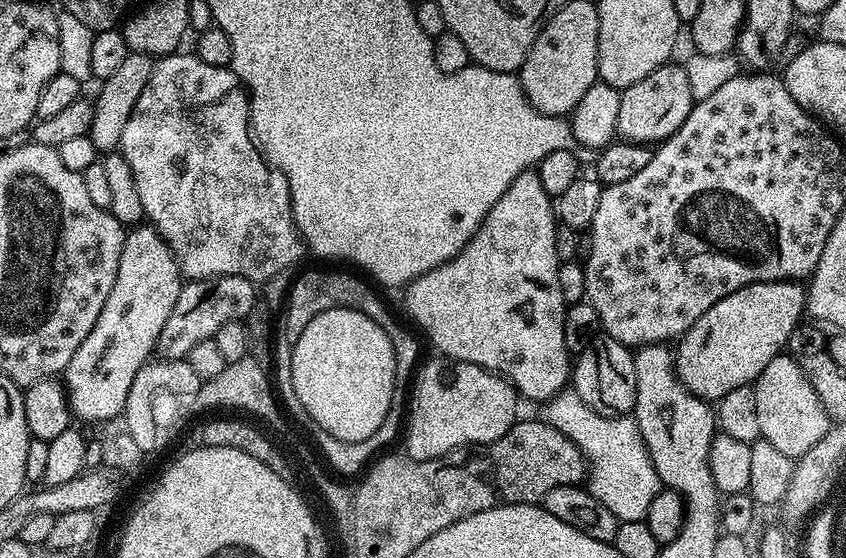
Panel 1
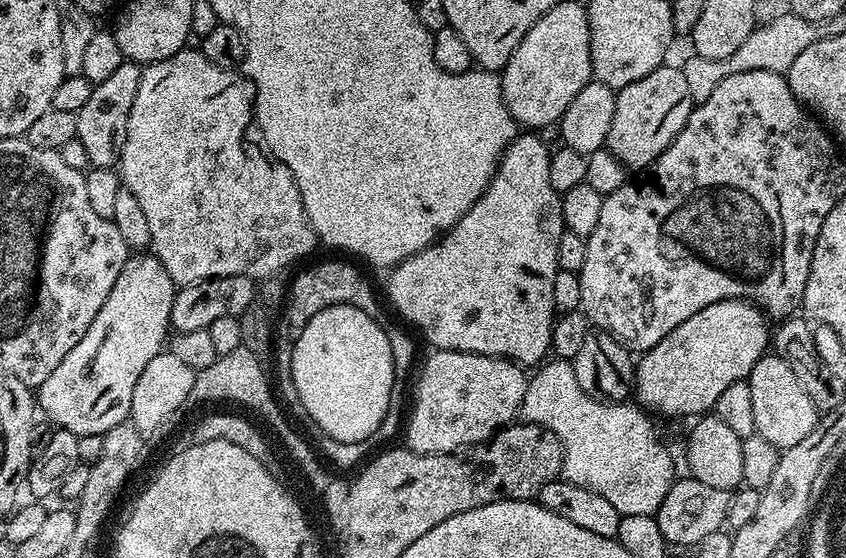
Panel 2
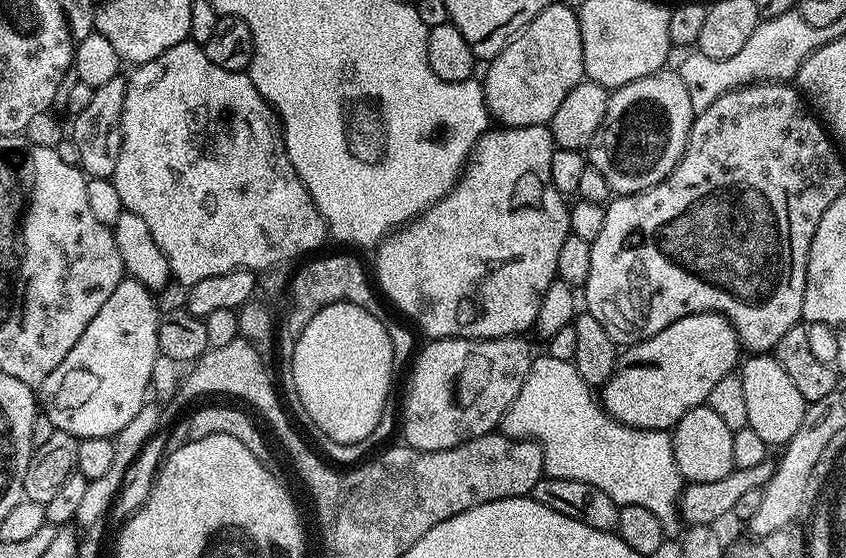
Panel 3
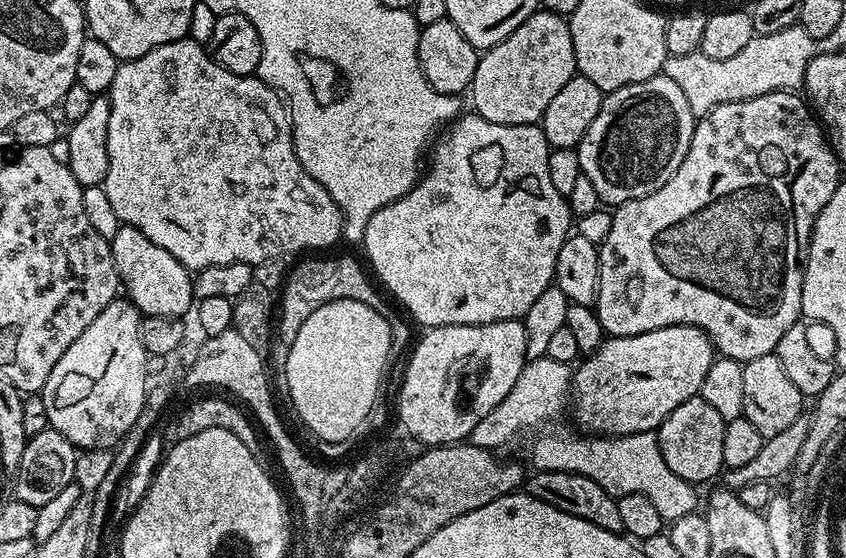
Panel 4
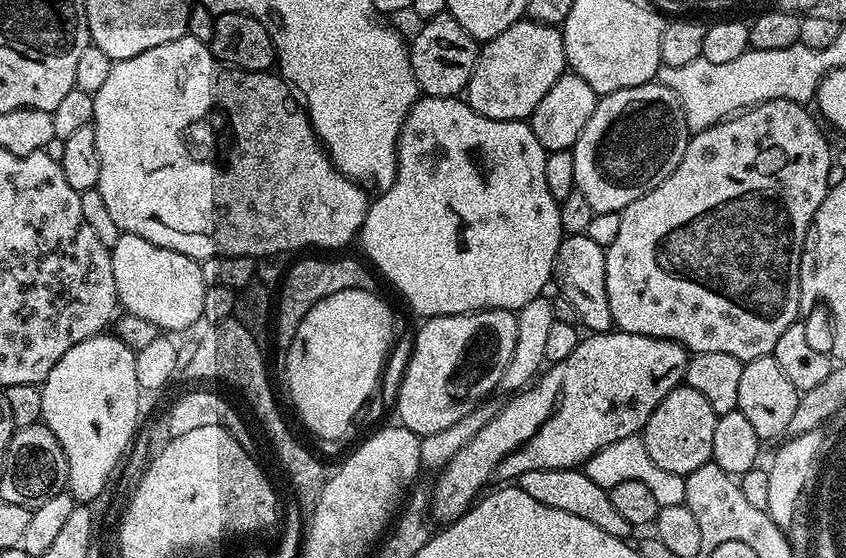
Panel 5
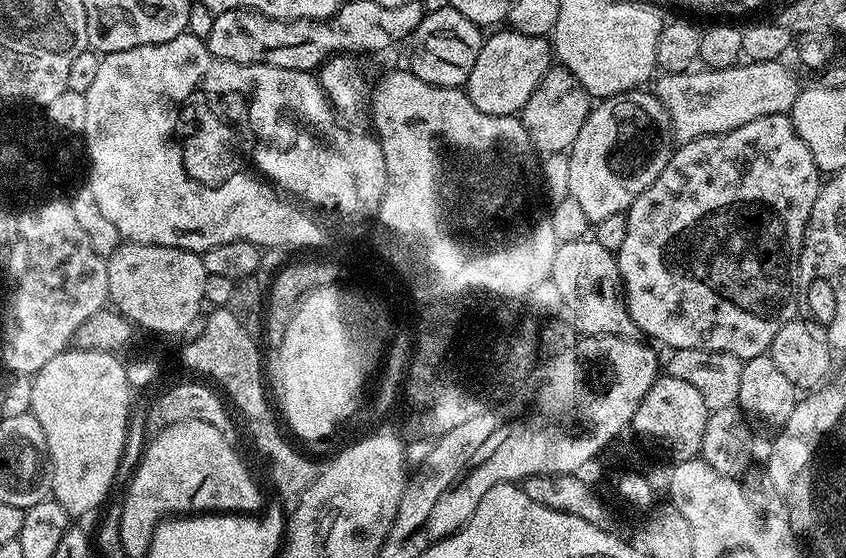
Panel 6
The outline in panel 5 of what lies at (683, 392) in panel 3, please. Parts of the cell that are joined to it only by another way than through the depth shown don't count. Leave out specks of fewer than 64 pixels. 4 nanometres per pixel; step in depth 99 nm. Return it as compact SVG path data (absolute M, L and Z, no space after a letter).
M619 330L585 335L580 344L574 346L570 358L562 358L562 362L551 365L538 382L513 395L509 399L512 401L501 412L492 415L486 426L482 426L482 430L478 430L478 434L474 434L474 438L470 438L470 442L466 442L466 446L458 449L454 458L439 469L436 490L430 494L434 516L443 522L458 520L489 486L515 481L526 474L526 470L583 466L598 450L622 438L643 433L650 414L658 410L658 402L662 402L670 390L685 383L689 359L688 349L673 340Z

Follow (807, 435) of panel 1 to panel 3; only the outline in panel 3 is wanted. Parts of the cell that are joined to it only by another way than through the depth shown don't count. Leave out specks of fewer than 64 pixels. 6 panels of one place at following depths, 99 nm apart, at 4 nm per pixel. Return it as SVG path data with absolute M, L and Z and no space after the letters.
M752 354L739 365L738 374L742 378L746 397L748 427L756 431L761 436L762 442L766 442L769 446L788 444L790 438L794 438L798 426L802 426L802 418L806 414L809 403L794 387L794 382L786 375L786 370L782 370L775 355Z

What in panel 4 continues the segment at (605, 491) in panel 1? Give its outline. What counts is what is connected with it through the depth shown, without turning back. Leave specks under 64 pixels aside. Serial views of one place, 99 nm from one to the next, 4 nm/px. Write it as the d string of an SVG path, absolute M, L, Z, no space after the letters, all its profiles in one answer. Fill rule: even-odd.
M539 356L536 360L525 363L522 374L518 374L518 382L514 382L514 390L474 426L470 435L470 443L479 448L500 450L503 444L511 442L515 436L523 432L544 432L560 416L560 403L564 400L564 392L569 391L573 369L562 362L554 362L549 356ZM544 432L532 444L532 468L538 472L569 472L570 474L582 474L586 478L590 478L594 482L598 482L598 486L602 486L602 490L606 490L606 494L617 498L626 494L642 494L648 496L650 502L654 502L658 514L662 514L662 518L666 522L671 522L682 518L682 514L690 514L697 511L696 492L697 489L690 482L686 482L682 478L678 478L678 474L674 474L674 470L670 470L670 466L666 466L666 458L662 458L662 450L656 441L655 432L639 432L638 434L630 434L629 436L602 436L599 434L579 434L580 436L567 436L564 432Z

